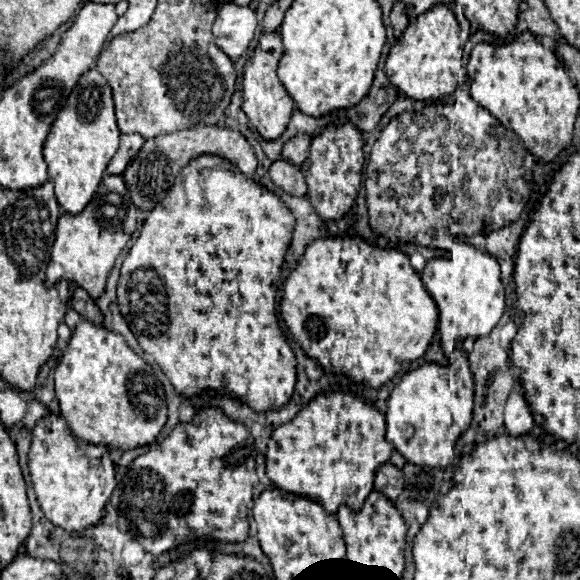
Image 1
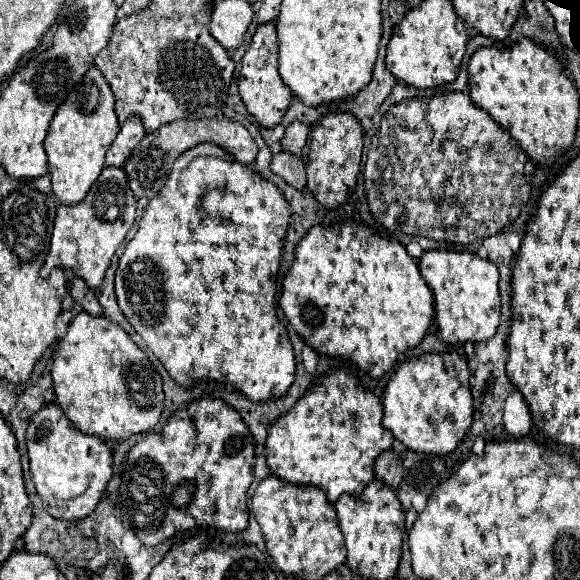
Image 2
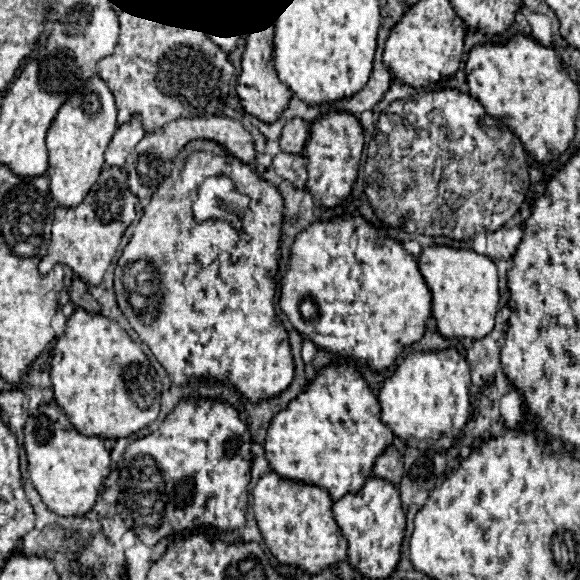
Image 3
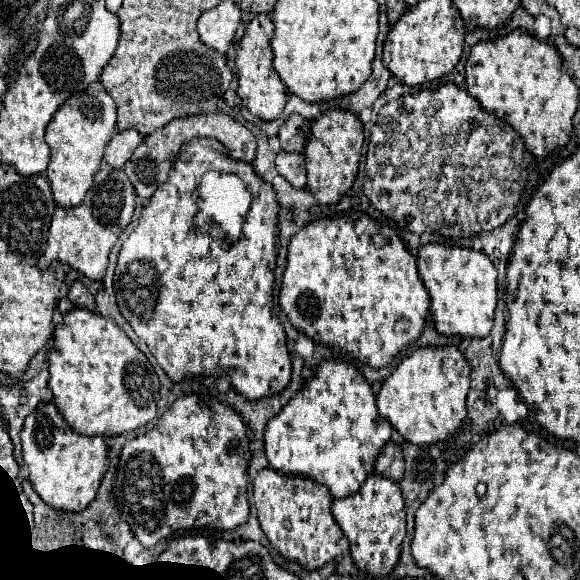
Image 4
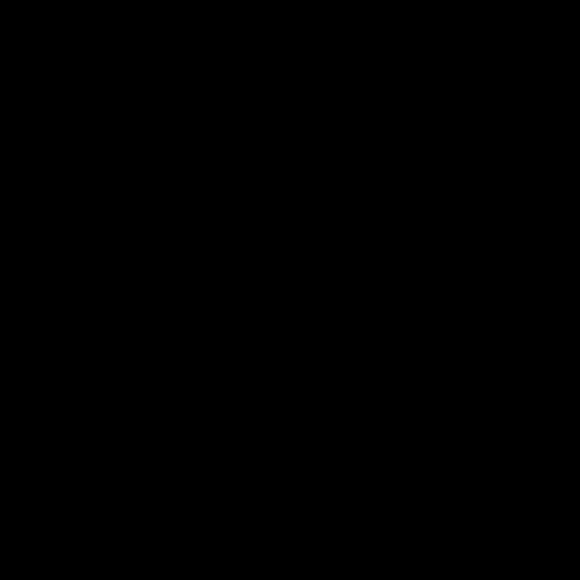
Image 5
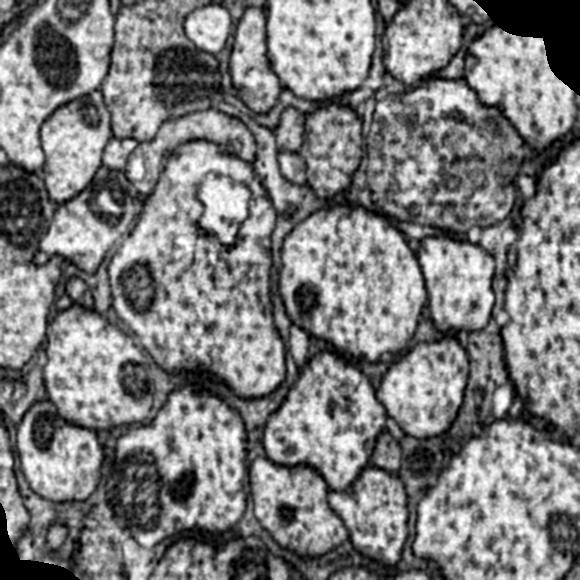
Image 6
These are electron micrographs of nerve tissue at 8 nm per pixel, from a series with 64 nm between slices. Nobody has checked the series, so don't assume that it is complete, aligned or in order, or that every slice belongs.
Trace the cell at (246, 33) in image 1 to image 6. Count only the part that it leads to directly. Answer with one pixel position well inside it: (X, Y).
(207, 27)

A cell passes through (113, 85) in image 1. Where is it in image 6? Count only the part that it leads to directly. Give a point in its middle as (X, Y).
(156, 74)

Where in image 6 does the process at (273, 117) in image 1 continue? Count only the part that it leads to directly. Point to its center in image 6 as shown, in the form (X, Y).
(257, 86)

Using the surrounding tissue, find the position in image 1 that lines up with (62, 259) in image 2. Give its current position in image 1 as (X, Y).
(62, 268)

